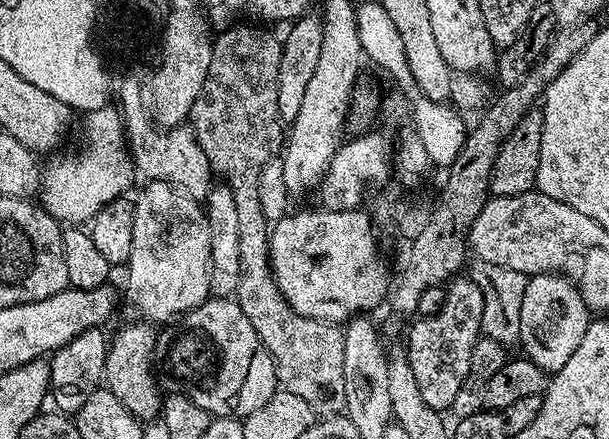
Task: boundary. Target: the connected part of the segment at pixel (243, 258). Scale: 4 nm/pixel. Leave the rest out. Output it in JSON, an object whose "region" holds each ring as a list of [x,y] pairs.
{"region":[[[234,26],[221,35],[220,33],[213,39],[212,50],[210,56],[210,68],[207,70],[206,82],[199,92],[198,98],[194,100],[191,112],[188,115],[188,124],[195,134],[195,140],[206,153],[207,161],[210,162],[213,173],[219,177],[221,181],[227,183],[234,194],[234,206],[238,206],[238,234],[240,235],[240,281],[234,293],[234,299],[239,304],[242,314],[246,314],[246,318],[250,318],[250,326],[254,326],[254,330],[258,334],[258,338],[268,347],[268,353],[272,356],[272,361],[276,364],[276,378],[279,387],[290,394],[298,394],[298,398],[303,398],[312,407],[313,413],[319,414],[321,417],[335,416],[344,412],[344,403],[346,402],[346,377],[342,375],[342,358],[344,357],[344,333],[337,325],[327,324],[325,320],[315,320],[314,318],[306,318],[302,314],[298,314],[284,300],[284,295],[278,290],[276,281],[272,278],[272,266],[268,262],[268,237],[270,235],[270,221],[264,216],[262,203],[259,202],[262,189],[262,172],[263,167],[268,161],[277,157],[283,149],[286,138],[286,130],[281,115],[278,114],[278,69],[281,65],[281,50],[283,41],[268,30],[256,28],[254,26]]]}

